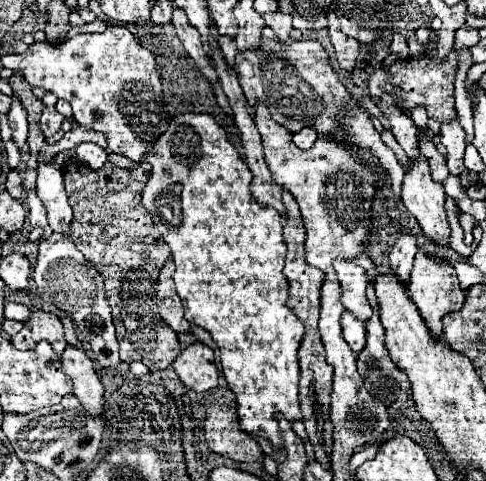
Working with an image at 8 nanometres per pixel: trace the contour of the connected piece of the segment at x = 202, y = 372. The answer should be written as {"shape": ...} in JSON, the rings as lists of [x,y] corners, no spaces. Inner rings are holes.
{"shape":[[[194,342],[186,346],[172,366],[178,378],[194,392],[206,392],[218,386],[218,370],[214,366],[214,352],[202,342]]]}

